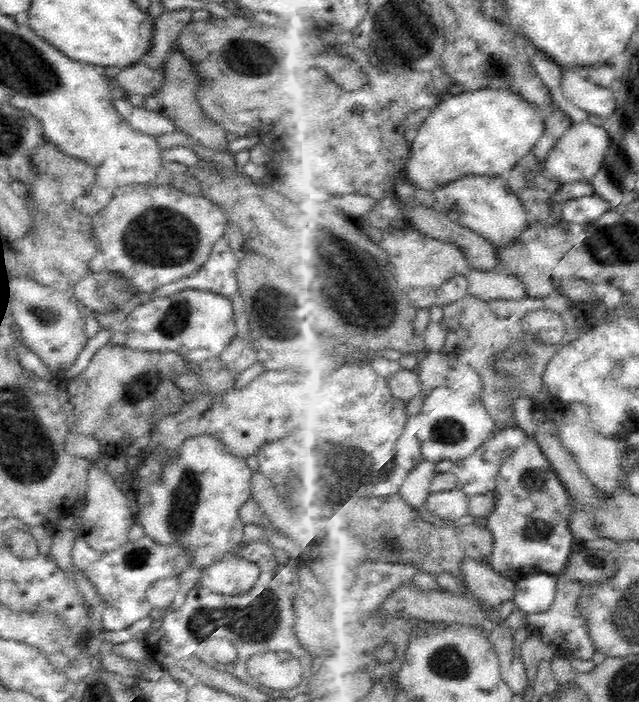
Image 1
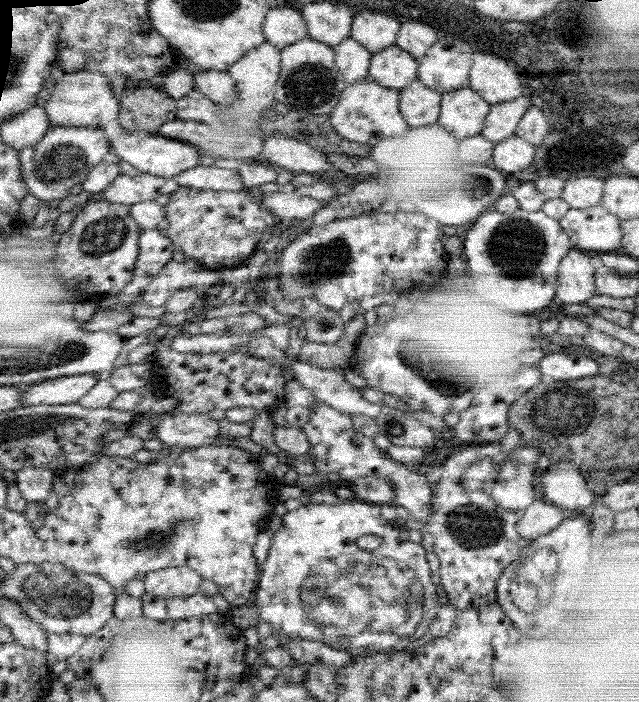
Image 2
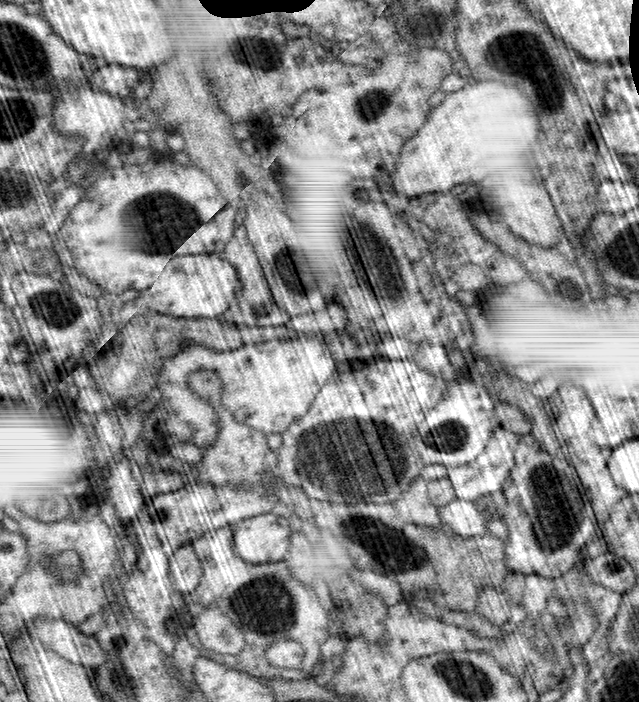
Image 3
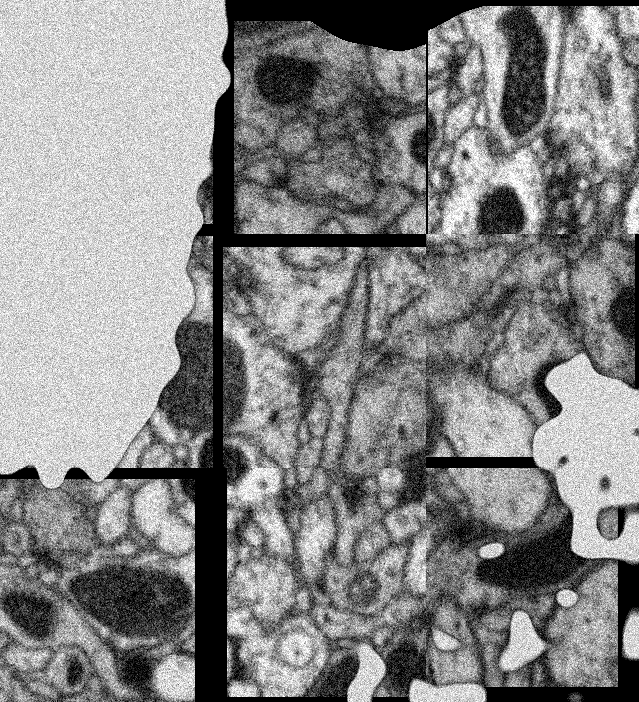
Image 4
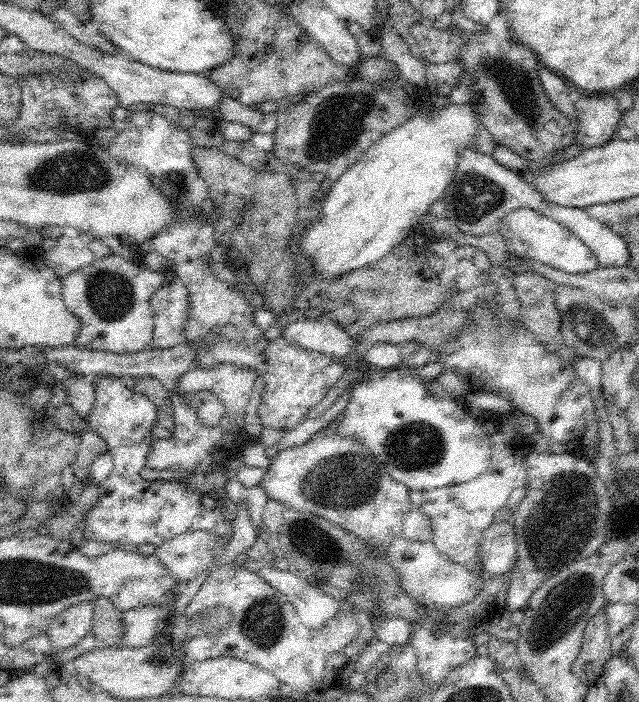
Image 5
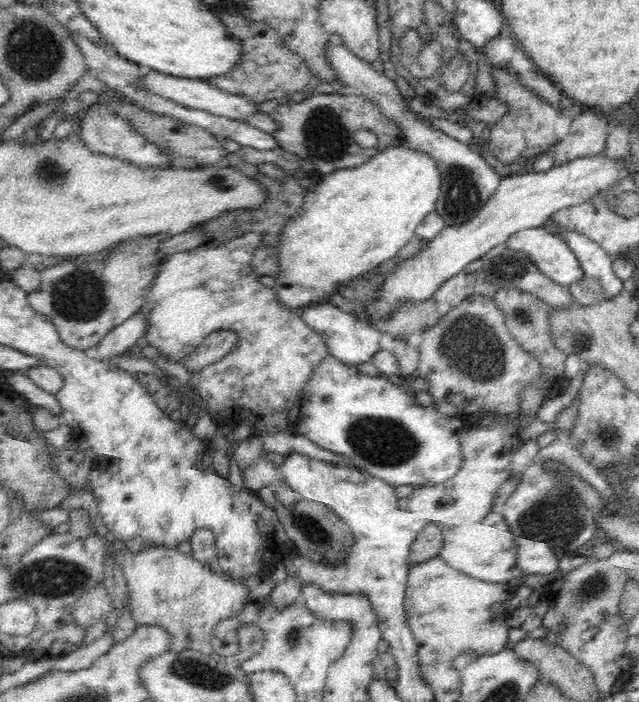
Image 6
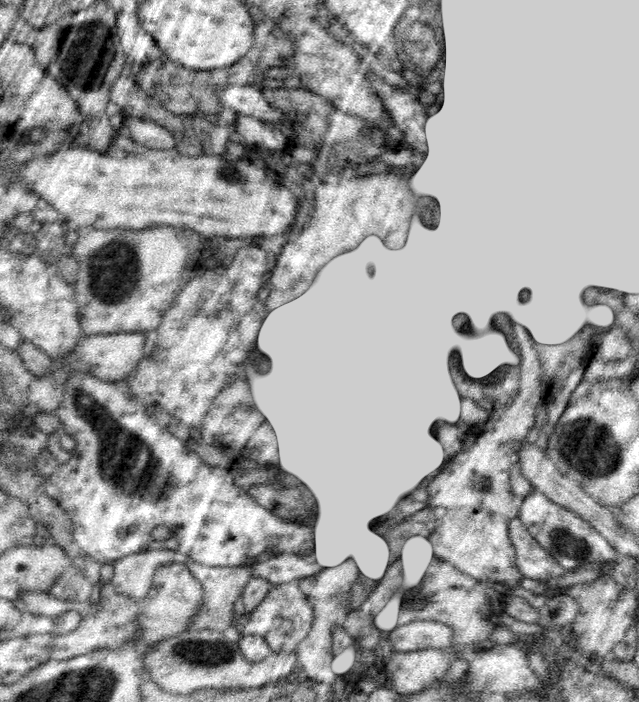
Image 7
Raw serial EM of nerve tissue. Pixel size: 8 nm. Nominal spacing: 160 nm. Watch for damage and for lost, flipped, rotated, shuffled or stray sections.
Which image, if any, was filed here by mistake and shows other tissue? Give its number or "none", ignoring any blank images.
2

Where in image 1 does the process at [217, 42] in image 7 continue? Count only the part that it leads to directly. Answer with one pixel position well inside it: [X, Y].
[88, 21]

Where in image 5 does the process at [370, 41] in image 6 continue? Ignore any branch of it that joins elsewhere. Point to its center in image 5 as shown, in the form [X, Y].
[353, 0]

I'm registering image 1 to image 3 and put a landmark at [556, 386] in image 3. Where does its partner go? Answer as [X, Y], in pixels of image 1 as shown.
[556, 380]

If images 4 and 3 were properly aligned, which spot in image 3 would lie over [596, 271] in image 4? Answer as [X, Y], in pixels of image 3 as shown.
[225, 90]

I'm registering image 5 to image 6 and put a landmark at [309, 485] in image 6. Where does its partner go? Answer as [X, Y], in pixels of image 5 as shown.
[325, 494]

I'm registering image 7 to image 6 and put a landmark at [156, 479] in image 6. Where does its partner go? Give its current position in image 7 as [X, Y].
[129, 494]

